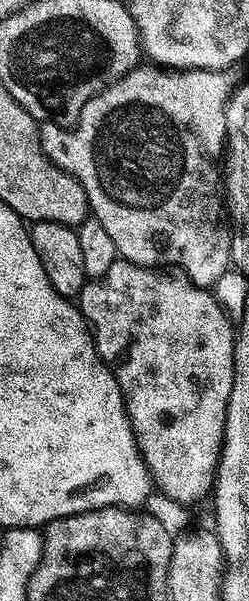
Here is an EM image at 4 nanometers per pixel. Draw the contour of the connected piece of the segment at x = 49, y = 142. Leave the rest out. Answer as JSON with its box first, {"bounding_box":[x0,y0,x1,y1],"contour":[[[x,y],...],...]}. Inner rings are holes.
{"bounding_box":[39,64,233,288],"contour":[[[140,64],[109,88],[86,99],[78,107],[78,110],[80,109],[79,123],[72,130],[62,130],[57,124],[58,121],[55,120],[40,125],[39,139],[45,156],[65,173],[72,174],[81,184],[87,197],[90,213],[97,220],[101,220],[101,225],[108,230],[109,237],[113,240],[122,261],[152,268],[163,268],[166,267],[163,266],[166,262],[176,262],[184,270],[180,271],[192,284],[204,288],[214,287],[216,280],[231,266],[232,227],[225,221],[225,202],[221,197],[221,159],[224,157],[227,141],[225,112],[227,100],[233,89],[233,81],[231,82],[229,75],[227,70],[176,70],[160,68],[155,64]]]}

